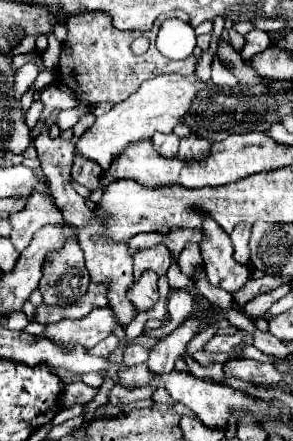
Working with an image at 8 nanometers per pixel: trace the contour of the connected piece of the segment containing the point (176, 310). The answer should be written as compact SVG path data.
M175 291L169 297L169 305L167 305L169 309L167 325L173 329L179 323L183 323L183 319L187 319L193 313L193 307L195 307L195 295L191 295L189 291Z

